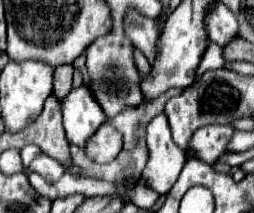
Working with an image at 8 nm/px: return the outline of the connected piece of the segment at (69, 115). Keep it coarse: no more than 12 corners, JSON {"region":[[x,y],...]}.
{"region":[[88,85],[62,101],[66,139],[86,147],[104,123]]}

